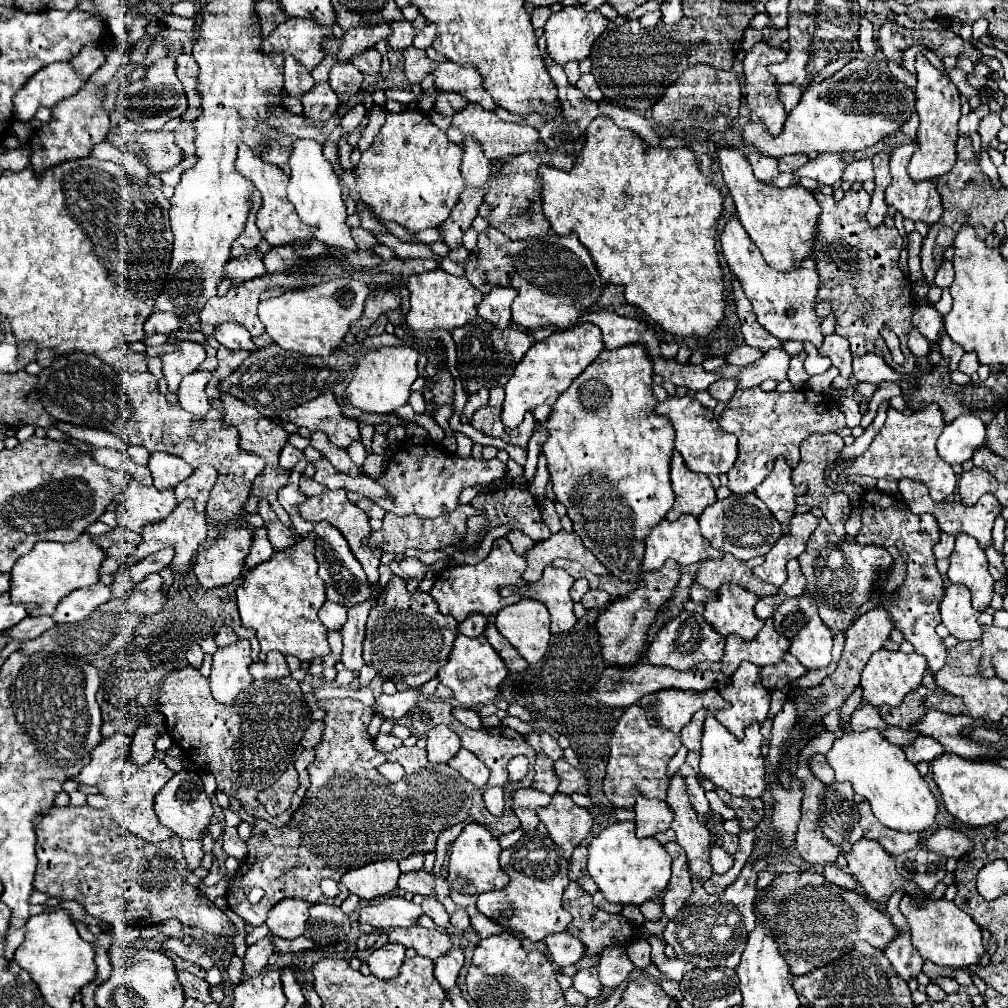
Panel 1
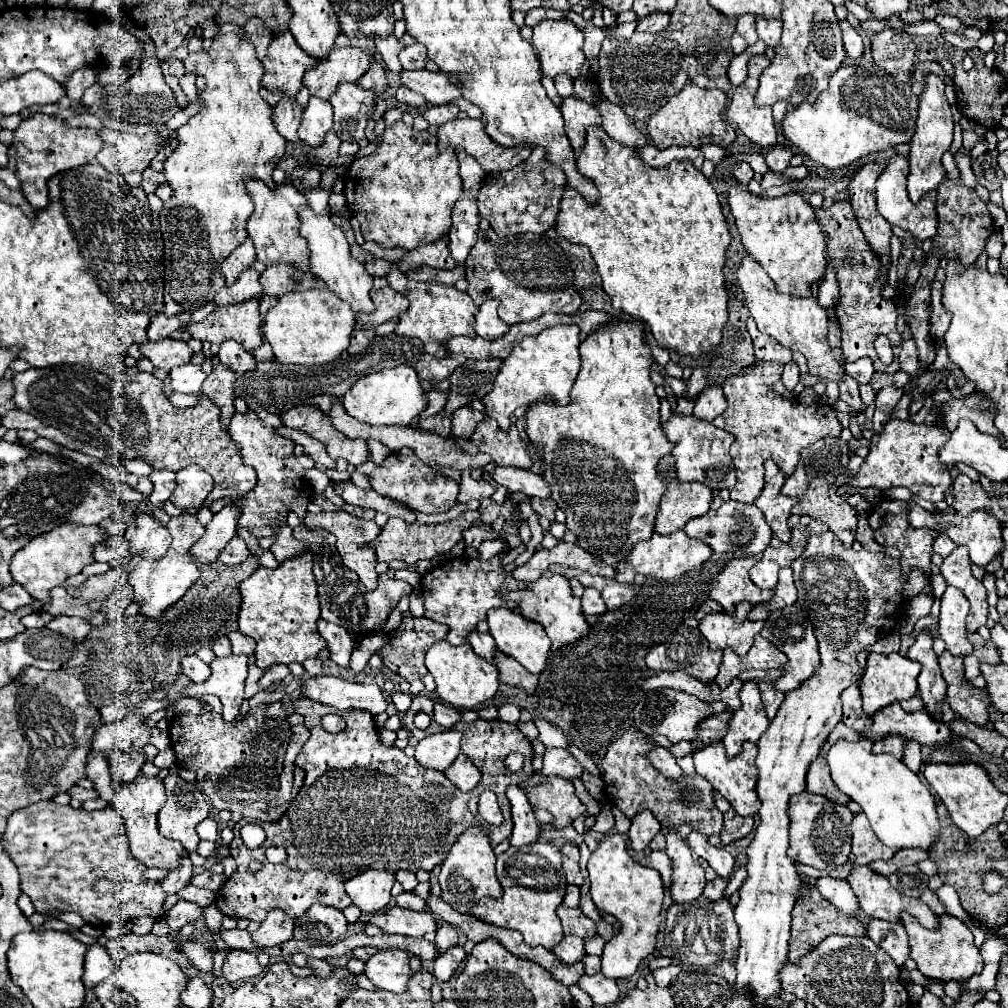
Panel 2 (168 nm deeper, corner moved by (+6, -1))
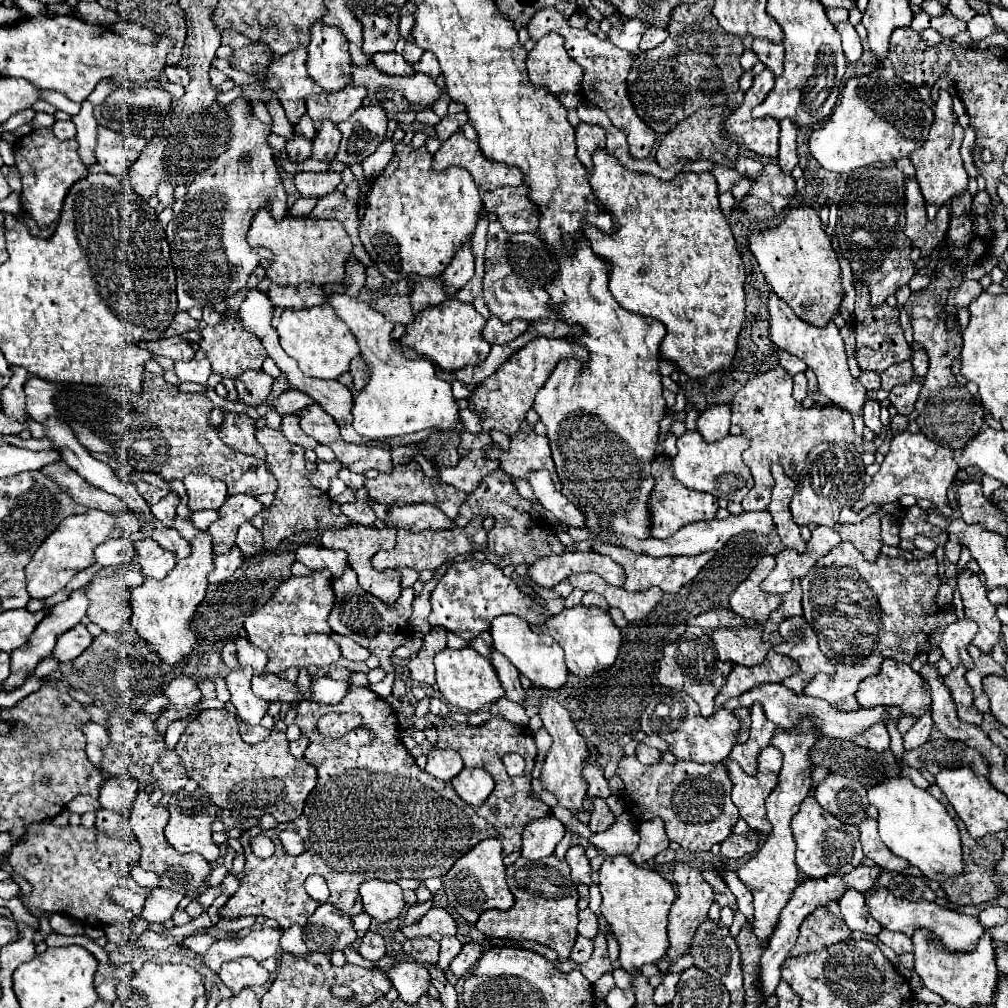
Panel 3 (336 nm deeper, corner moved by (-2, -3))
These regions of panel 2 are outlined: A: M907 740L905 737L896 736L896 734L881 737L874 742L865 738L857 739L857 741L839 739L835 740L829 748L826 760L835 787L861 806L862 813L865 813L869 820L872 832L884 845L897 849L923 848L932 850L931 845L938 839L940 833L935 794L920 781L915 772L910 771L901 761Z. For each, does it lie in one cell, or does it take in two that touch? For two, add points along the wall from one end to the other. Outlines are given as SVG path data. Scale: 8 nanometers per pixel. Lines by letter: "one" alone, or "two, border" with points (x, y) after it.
A: two, border (873, 742), (871, 748), (873, 752), (887, 752), (900, 759)

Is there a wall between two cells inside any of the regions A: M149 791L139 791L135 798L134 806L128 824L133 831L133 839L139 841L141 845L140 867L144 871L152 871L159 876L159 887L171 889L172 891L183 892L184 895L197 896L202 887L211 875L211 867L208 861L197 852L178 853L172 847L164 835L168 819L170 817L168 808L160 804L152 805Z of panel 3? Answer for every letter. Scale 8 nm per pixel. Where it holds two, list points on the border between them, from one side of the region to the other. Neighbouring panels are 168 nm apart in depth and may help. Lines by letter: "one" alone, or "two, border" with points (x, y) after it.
A: one

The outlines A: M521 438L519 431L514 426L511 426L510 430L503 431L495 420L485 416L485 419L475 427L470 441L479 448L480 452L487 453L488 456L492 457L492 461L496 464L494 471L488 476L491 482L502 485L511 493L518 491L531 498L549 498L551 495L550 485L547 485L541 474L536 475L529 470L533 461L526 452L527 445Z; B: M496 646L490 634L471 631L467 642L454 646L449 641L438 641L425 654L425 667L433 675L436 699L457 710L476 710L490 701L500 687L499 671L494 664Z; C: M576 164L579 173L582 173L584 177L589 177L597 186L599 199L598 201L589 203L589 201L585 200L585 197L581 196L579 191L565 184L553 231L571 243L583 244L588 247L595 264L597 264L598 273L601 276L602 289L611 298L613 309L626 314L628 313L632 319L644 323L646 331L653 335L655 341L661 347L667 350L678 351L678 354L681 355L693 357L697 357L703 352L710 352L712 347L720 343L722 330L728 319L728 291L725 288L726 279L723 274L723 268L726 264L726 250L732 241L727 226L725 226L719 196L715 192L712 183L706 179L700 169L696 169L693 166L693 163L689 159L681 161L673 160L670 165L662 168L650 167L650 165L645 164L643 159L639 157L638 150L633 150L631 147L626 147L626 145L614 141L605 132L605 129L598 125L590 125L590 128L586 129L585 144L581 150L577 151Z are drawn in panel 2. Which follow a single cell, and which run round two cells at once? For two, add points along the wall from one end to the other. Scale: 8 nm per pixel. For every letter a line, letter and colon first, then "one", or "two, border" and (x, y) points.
A: two, border (496, 465), (519, 466), (528, 470)
B: two, border (468, 641), (477, 653), (493, 663)
C: one

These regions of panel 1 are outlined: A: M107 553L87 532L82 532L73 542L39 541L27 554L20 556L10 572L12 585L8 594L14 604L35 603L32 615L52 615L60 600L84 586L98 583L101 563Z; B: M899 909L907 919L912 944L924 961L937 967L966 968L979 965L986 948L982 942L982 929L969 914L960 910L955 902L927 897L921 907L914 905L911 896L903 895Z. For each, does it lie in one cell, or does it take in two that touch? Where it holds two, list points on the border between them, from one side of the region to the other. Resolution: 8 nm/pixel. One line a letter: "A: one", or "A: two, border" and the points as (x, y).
A: one
B: one

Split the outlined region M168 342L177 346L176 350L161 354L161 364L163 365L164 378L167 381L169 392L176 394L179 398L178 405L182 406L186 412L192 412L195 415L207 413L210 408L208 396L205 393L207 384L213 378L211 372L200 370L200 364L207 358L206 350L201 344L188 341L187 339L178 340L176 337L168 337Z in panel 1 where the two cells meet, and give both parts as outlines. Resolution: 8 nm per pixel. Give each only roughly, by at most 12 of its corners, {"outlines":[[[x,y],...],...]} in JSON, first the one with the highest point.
{"outlines":[[[170,336],[176,350],[161,354],[168,391],[207,358],[201,344]],[[211,372],[185,375],[176,393],[178,405],[195,415],[207,413],[205,388]]]}

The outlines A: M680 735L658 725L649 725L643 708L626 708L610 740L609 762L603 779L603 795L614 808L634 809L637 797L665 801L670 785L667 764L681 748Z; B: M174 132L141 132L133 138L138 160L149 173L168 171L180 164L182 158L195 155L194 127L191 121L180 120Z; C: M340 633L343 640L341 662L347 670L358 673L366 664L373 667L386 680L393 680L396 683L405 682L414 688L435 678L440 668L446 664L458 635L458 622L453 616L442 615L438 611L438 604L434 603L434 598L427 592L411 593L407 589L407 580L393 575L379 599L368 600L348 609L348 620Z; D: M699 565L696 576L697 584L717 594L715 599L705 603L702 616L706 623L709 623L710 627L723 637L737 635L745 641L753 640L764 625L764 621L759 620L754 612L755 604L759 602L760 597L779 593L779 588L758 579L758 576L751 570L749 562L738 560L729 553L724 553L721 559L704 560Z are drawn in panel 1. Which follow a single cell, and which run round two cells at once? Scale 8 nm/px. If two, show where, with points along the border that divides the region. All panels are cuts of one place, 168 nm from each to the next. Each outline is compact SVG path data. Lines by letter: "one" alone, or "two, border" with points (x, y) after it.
A: one
B: two, border (174, 132), (173, 141), (179, 148), (182, 157)
C: two, border (374, 601), (368, 611), (365, 622), (365, 637), (361, 652), (365, 663)
D: two, border (717, 594), (718, 589), (725, 582), (730, 582), (742, 586), (759, 597)

